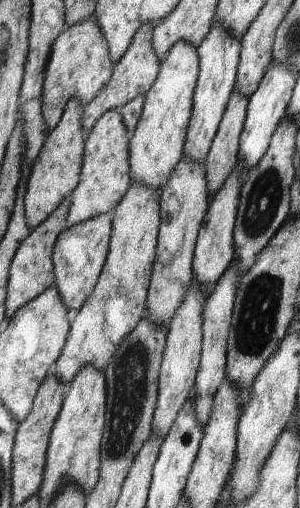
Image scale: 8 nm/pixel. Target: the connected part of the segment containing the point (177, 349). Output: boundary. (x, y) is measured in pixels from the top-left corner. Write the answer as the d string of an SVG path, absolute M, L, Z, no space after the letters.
M192 277L192 284L190 284L184 300L176 308L167 328L160 370L158 370L156 402L152 418L150 418L149 436L162 436L164 438L170 430L172 422L174 422L174 417L180 412L184 400L190 398L200 356L202 306L206 298L207 296L200 292L196 280Z

